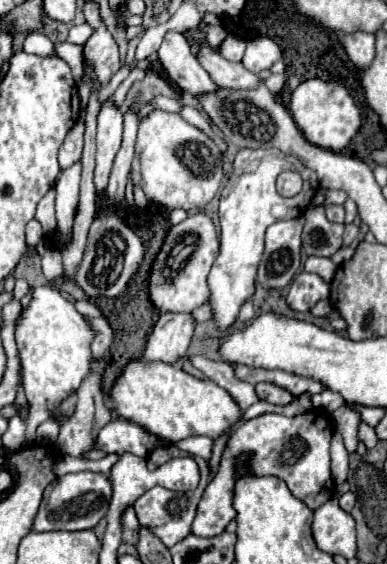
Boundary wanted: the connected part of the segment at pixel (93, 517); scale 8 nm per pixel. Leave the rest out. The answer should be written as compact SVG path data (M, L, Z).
M90 470L66 474L44 490L44 498L34 518L32 530L34 532L48 532L48 530L76 532L76 530L94 528L102 520L102 516L106 516L110 498L112 498L112 484L104 474L96 474Z

